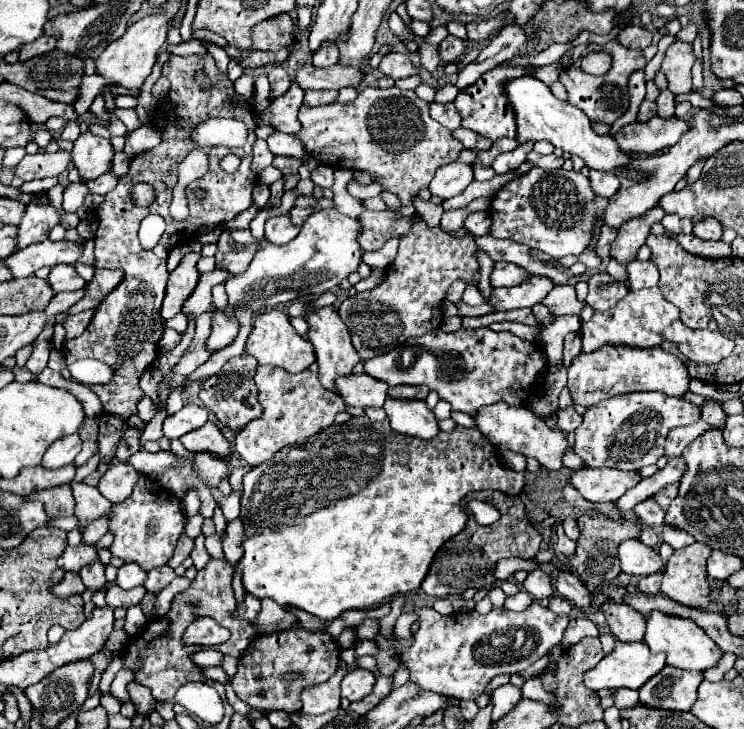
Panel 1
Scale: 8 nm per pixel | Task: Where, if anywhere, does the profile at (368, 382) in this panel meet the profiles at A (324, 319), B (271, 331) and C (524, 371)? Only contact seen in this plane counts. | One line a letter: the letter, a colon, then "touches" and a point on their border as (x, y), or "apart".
A: touches (339, 376)
B: apart
C: touches (376, 378)

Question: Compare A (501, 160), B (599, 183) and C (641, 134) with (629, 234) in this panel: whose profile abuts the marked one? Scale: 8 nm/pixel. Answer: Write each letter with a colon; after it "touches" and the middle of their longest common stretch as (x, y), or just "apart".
A: apart
B: apart
C: apart

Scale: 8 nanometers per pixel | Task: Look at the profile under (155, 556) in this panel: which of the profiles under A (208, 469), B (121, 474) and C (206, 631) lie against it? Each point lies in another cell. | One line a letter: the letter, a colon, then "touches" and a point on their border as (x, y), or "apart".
A: touches (160, 485)
B: touches (130, 493)
C: apart

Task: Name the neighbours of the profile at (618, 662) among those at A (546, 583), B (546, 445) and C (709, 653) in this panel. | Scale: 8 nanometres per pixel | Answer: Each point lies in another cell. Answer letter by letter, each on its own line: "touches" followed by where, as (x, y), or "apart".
A: apart
B: apart
C: touches (657, 652)

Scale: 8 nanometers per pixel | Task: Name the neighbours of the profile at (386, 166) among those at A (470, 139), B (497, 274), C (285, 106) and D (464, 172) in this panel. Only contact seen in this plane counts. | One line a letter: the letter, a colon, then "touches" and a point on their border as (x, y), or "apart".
A: touches (458, 139)
B: apart
C: touches (298, 118)
D: touches (438, 169)

